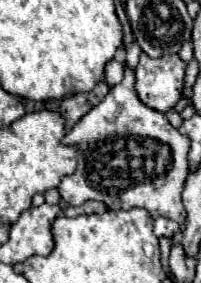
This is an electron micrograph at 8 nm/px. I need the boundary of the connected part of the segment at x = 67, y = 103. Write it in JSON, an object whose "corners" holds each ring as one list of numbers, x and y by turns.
{"corners":[[100,82,92,92,78,92,64,98,60,104,60,110,66,114,66,126,72,128,86,112,90,112,96,104,100,104,100,100,104,100,108,92,110,92,110,86,106,82]]}

